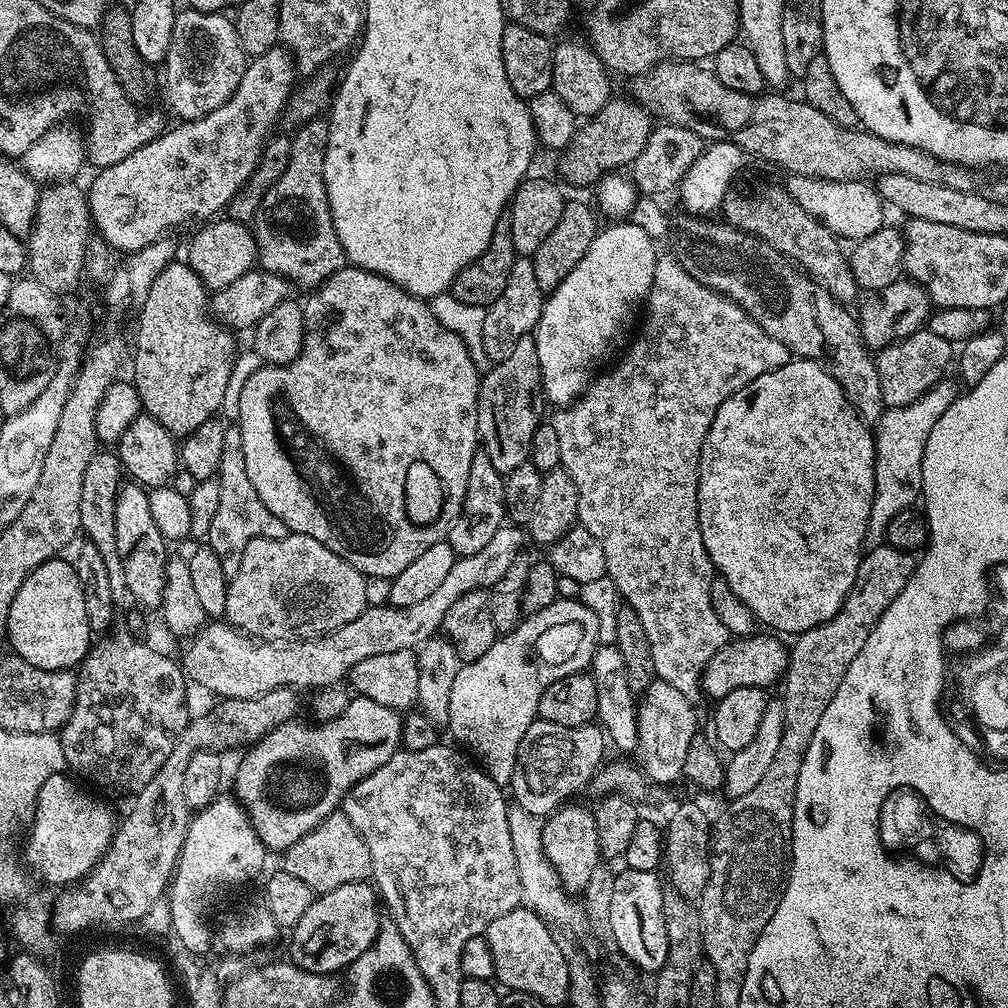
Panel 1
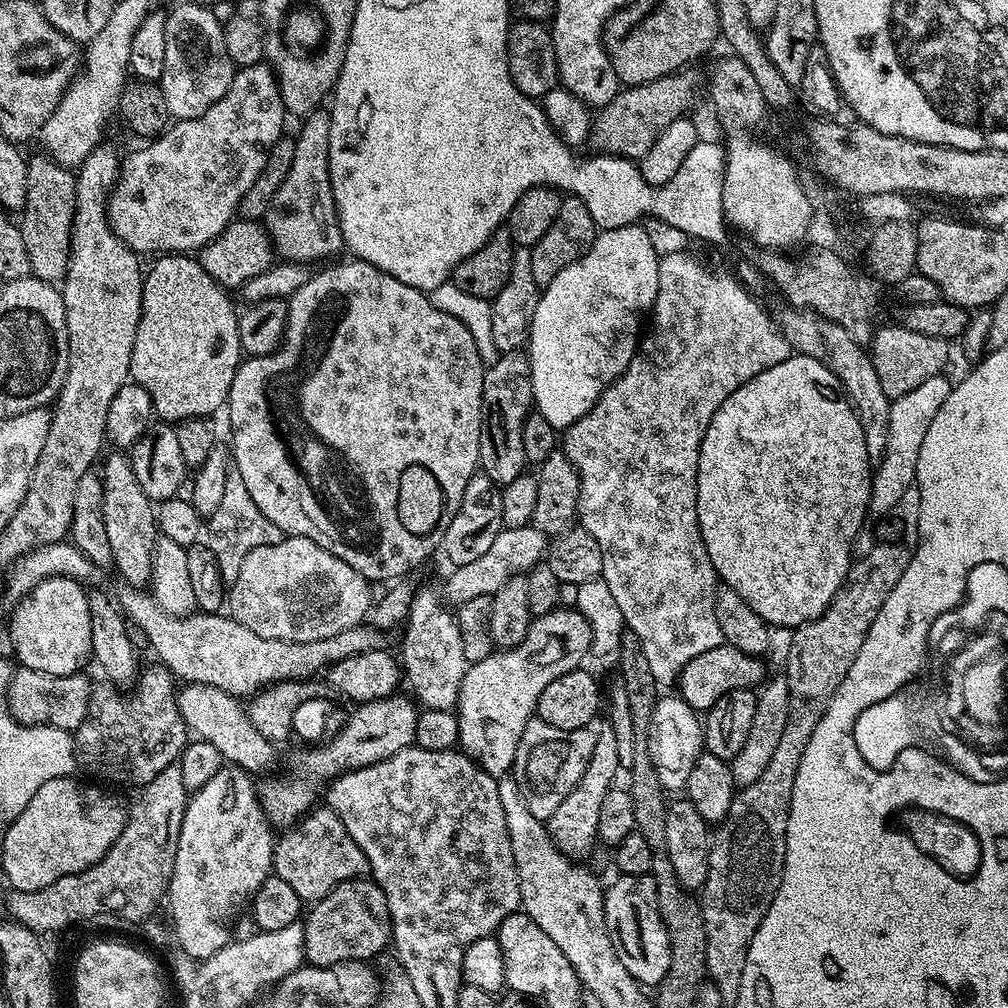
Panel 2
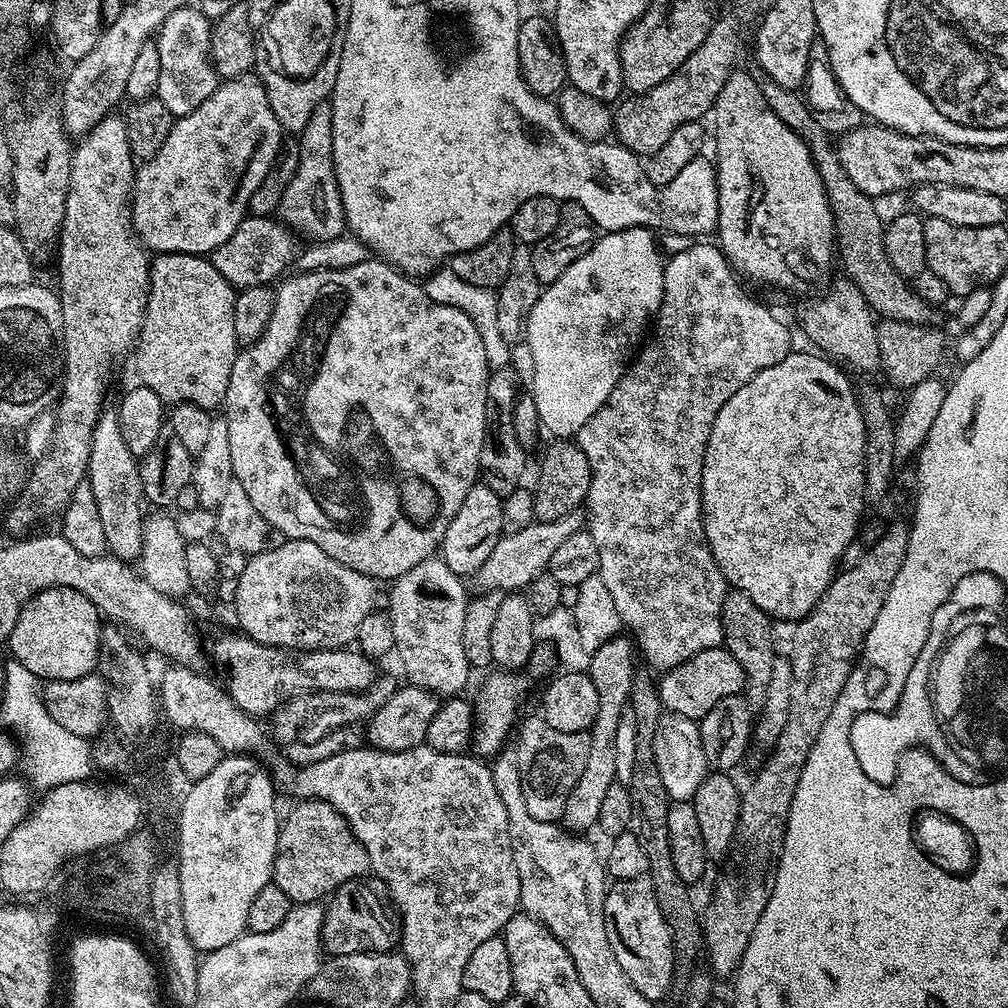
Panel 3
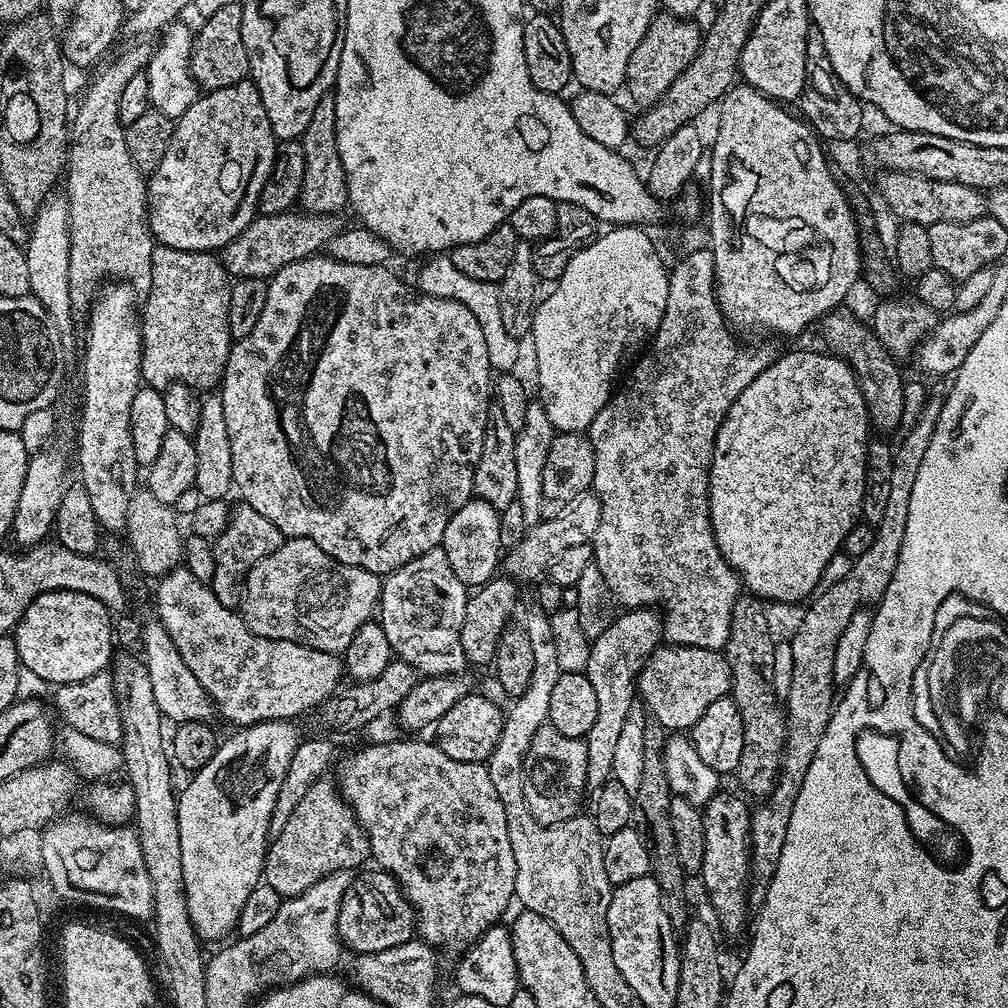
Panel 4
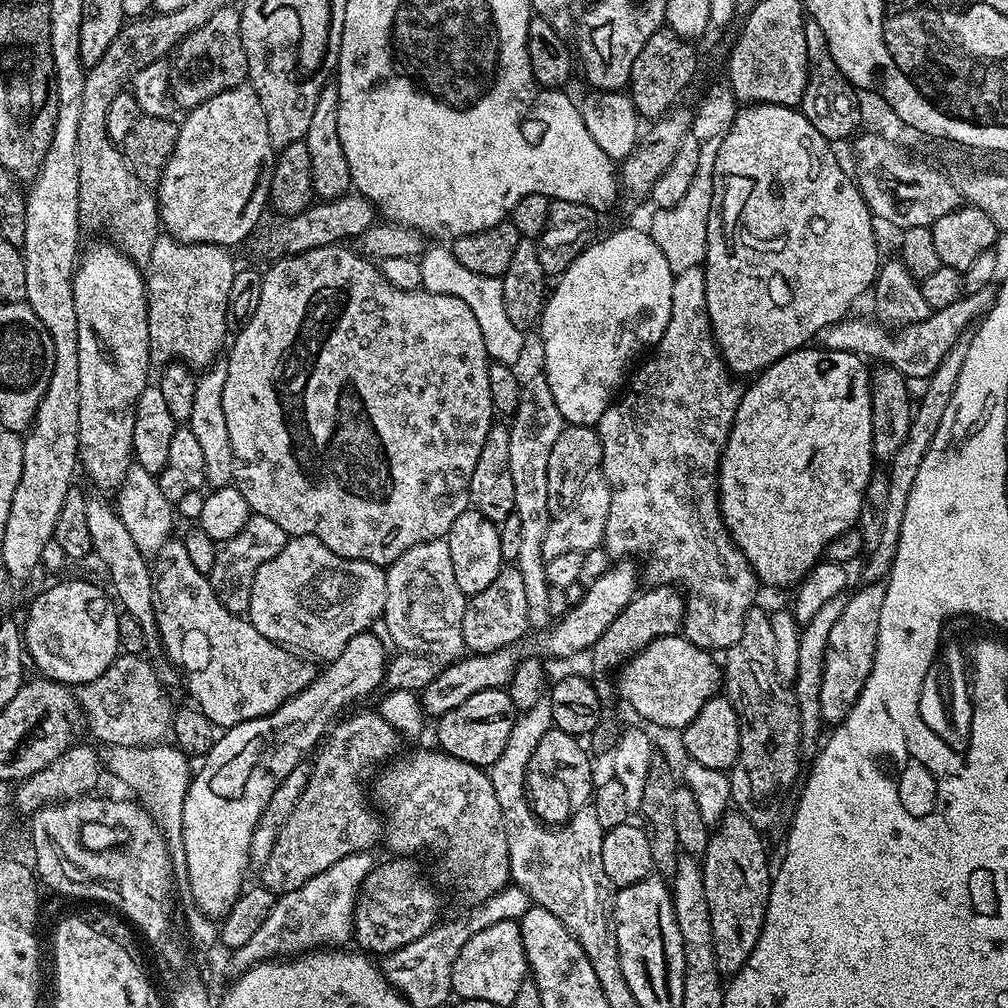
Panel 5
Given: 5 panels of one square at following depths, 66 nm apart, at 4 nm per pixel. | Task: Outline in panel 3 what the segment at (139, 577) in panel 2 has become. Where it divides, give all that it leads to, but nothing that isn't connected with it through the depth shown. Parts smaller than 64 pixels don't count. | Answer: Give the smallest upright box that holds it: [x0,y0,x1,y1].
[86,411,146,561]

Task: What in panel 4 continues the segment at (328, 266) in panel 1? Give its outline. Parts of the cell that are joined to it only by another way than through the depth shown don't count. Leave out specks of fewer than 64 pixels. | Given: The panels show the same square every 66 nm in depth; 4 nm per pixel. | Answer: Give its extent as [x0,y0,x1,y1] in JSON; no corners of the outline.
[299,94,348,214]

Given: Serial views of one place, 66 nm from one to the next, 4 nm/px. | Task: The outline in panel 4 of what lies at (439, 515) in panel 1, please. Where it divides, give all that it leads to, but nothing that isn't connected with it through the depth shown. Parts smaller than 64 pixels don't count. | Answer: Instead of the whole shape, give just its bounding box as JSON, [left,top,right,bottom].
[218,254,494,578]

